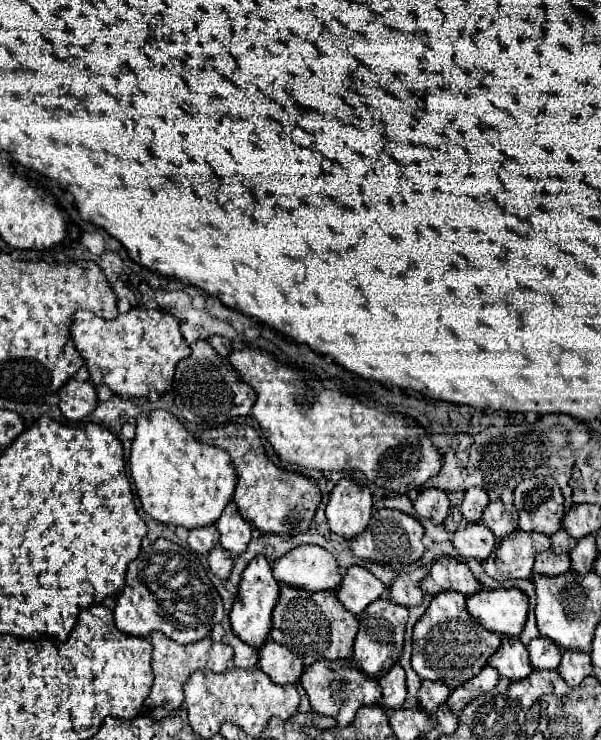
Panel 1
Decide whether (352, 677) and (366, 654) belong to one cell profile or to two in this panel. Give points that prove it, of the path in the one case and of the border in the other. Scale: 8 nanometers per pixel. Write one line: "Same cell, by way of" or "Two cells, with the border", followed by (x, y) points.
Two cells, with the border (352, 658), (356, 668), (377, 680), (381, 675), (387, 674), (392, 669), (392, 666), (399, 663)

